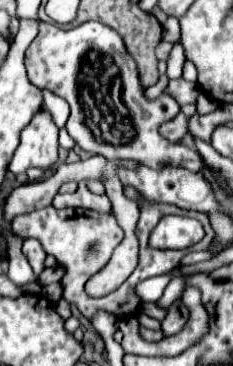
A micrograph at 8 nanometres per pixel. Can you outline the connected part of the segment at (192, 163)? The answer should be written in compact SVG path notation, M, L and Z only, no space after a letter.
M39 22L39 34L35 36L35 40L31 42L31 46L25 52L25 68L27 68L27 78L31 80L31 84L35 84L41 90L51 90L55 96L61 96L69 102L71 116L67 122L67 132L71 134L71 138L75 138L77 146L81 146L83 150L101 154L107 158L139 160L141 164L147 164L149 168L161 168L165 164L181 166L187 170L205 168L205 162L199 156L199 152L183 144L173 144L157 132L159 124L168 122L173 119L173 116L177 116L180 106L171 96L159 96L157 100L147 100L143 96L145 90L139 84L137 64L127 54L121 36L113 28L101 22L85 22L71 30L63 30L53 24Z

